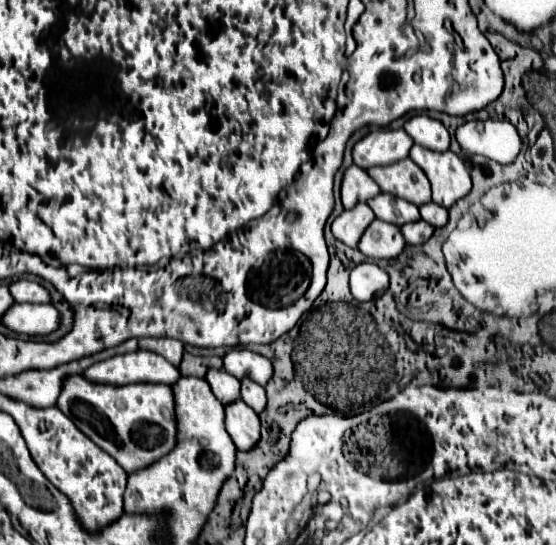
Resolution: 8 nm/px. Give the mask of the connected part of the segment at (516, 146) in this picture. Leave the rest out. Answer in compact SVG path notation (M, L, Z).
M470 120L470 124L462 124L456 130L456 139L451 139L449 150L460 154L460 146L468 154L486 156L496 160L496 164L512 164L522 150L522 138L516 126L506 120Z

